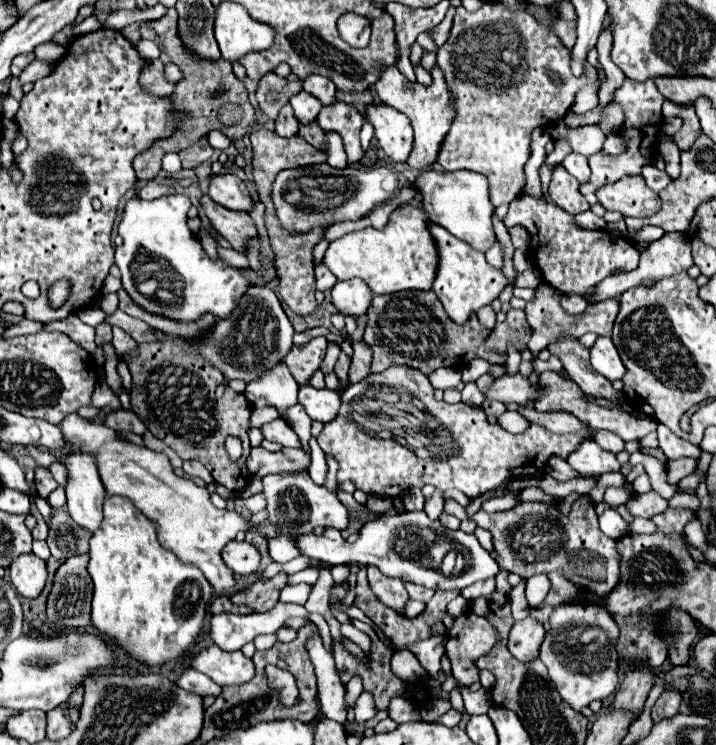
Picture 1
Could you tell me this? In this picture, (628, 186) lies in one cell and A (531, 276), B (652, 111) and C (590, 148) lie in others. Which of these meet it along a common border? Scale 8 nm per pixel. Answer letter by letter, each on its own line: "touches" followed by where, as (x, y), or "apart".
A: apart
B: touches (614, 182)
C: apart

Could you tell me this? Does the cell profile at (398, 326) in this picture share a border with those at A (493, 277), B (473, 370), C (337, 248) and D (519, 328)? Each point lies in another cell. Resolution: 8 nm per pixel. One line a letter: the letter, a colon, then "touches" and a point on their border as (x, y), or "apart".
A: touches (446, 311)
B: touches (477, 357)
C: touches (402, 290)
D: touches (487, 347)

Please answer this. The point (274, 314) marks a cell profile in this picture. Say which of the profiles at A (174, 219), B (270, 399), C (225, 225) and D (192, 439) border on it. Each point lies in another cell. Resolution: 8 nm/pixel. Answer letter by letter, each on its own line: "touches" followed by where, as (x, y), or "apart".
A: touches (235, 305)
B: touches (264, 372)
C: apart
D: touches (194, 353)

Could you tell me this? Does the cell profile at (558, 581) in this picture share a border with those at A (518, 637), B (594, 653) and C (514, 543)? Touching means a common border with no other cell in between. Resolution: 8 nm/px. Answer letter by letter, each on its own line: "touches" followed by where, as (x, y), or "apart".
A: touches (538, 621)
B: touches (558, 606)
C: touches (570, 581)

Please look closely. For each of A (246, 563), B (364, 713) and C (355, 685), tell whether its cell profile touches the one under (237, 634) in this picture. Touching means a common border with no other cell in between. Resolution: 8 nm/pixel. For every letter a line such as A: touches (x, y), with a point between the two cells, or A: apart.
A: apart
B: apart
C: apart

